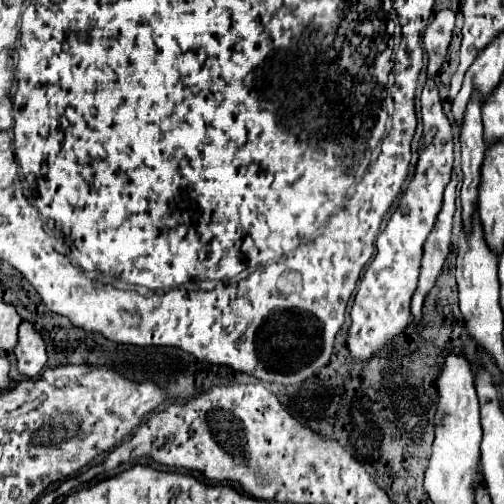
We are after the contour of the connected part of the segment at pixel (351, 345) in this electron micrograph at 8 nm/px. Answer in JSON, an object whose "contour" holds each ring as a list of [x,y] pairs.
{"contour":[[[428,79],[422,89],[422,123],[424,135],[418,147],[418,163],[396,211],[390,215],[386,229],[378,235],[376,257],[368,265],[352,305],[352,327],[348,331],[348,349],[354,359],[370,359],[374,351],[394,343],[410,321],[410,297],[416,289],[418,269],[422,259],[422,245],[434,227],[438,209],[442,207],[442,193],[452,173],[454,135],[448,117],[444,115],[442,101],[434,79]]]}

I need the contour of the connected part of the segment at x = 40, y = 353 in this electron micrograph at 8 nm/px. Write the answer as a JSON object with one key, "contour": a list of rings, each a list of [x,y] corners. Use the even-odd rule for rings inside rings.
{"contour":[[[22,321],[18,327],[18,343],[14,347],[18,371],[26,377],[38,377],[46,365],[46,345],[32,323]]]}

